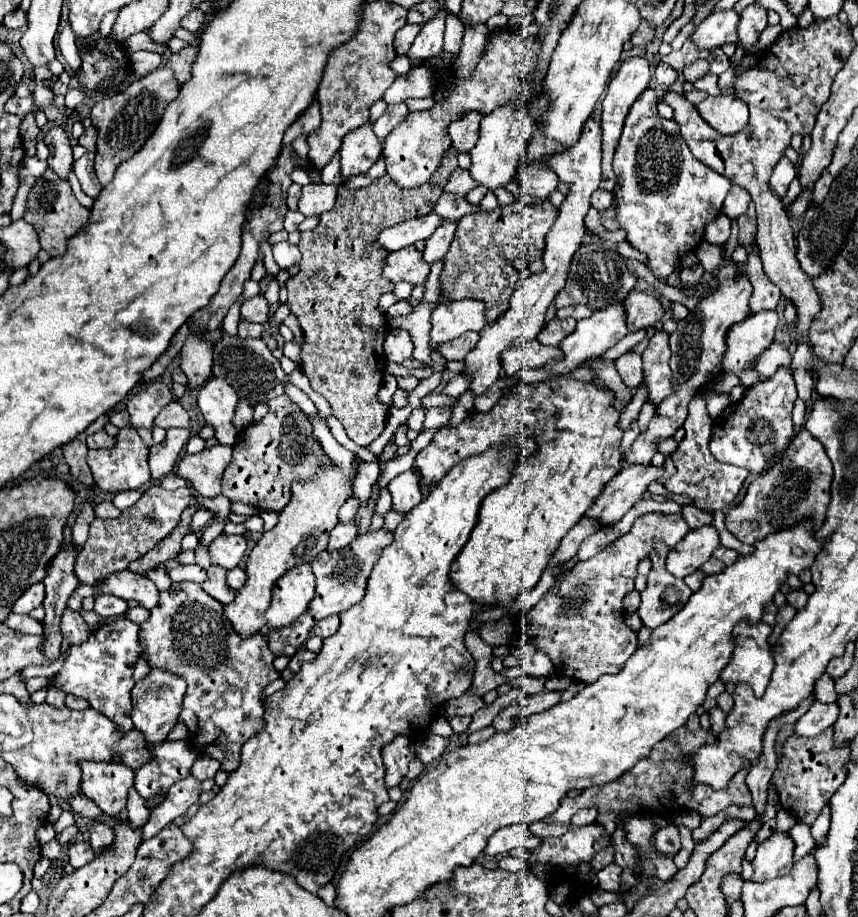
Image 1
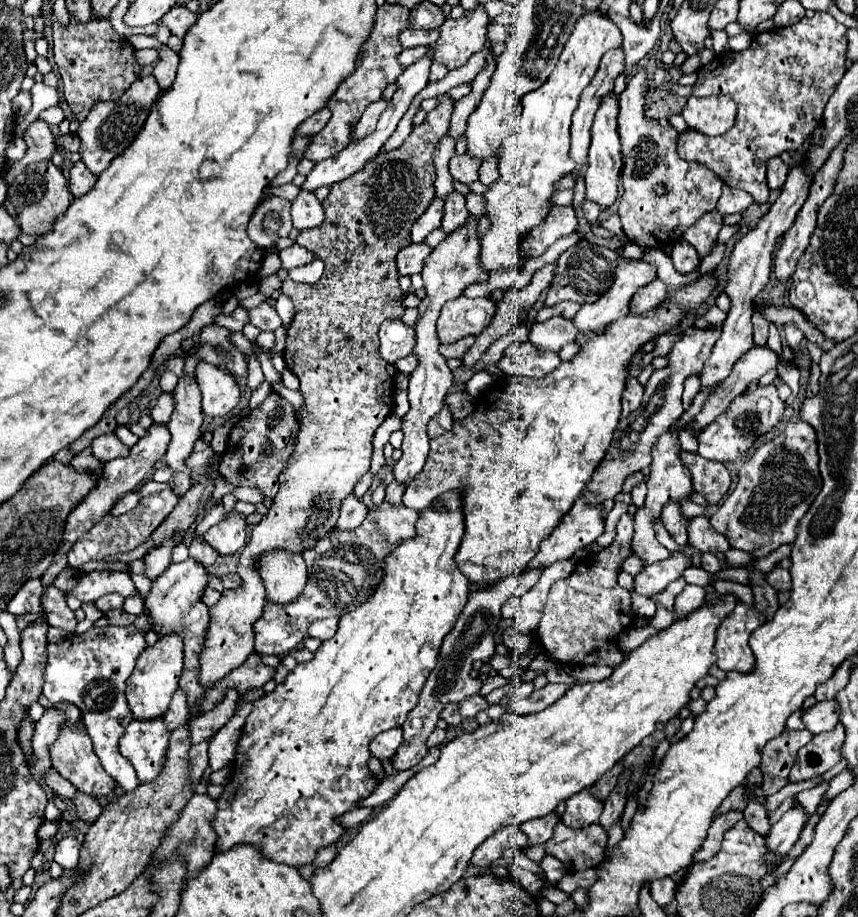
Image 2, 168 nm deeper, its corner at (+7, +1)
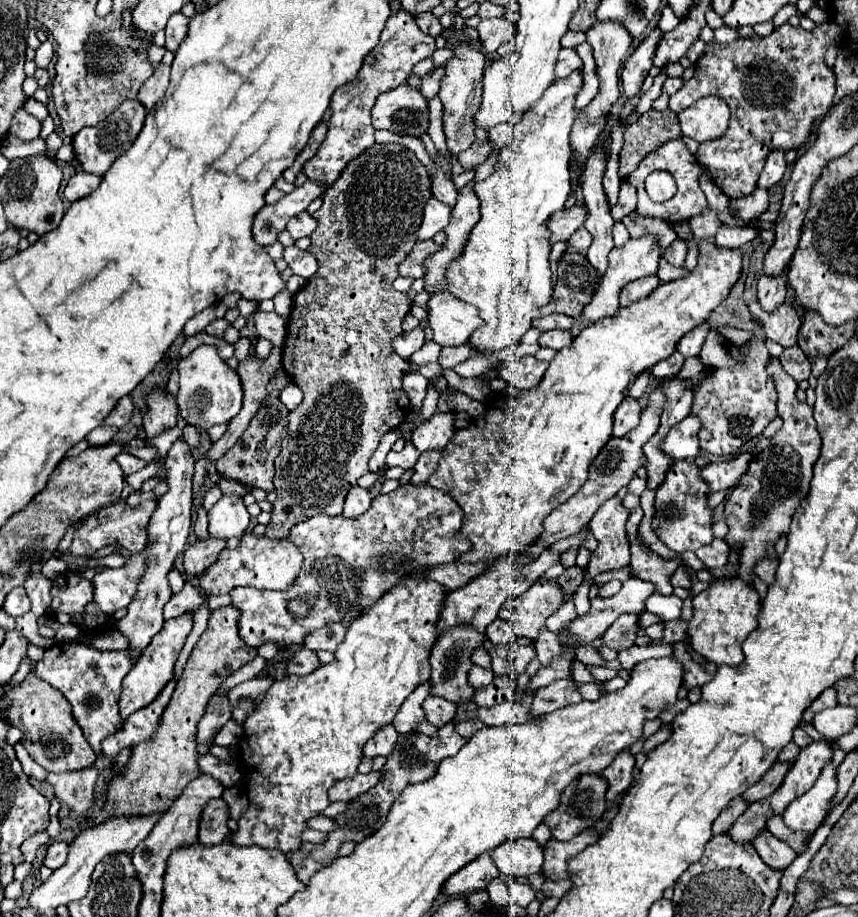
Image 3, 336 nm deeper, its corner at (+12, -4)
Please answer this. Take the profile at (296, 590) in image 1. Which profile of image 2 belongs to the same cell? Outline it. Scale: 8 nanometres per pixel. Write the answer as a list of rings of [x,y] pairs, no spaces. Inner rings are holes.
[[[275,548],[257,558],[257,572],[265,584],[267,600],[277,604],[293,602],[307,584],[307,568],[299,552]]]

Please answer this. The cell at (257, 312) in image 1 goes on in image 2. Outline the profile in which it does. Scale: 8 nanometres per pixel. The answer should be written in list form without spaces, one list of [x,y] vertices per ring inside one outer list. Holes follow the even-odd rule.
[[[267,302],[259,304],[257,308],[253,308],[253,310],[249,312],[249,320],[251,320],[251,324],[257,326],[259,330],[271,330],[271,332],[275,332],[275,330],[283,324],[281,318],[277,316],[275,308],[269,306]]]

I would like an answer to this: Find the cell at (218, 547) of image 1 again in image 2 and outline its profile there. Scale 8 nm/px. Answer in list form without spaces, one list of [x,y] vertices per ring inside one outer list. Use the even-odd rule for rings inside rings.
[[[231,510],[217,526],[209,528],[205,538],[221,556],[239,552],[247,538],[245,516],[239,514],[237,510]]]

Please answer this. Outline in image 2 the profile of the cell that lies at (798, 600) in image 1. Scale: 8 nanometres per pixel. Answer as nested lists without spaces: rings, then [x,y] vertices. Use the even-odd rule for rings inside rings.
[[[775,566],[771,572],[765,574],[767,576],[767,582],[777,590],[777,592],[787,592],[791,588],[791,576],[785,568],[781,566]]]

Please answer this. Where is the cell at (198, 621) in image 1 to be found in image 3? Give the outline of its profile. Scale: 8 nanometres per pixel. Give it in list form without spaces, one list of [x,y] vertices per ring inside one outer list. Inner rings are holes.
[[[208,539],[208,541],[198,541],[192,547],[188,547],[182,555],[182,565],[184,565],[184,575],[188,577],[198,577],[204,573],[220,555],[224,549],[226,541],[224,539]]]

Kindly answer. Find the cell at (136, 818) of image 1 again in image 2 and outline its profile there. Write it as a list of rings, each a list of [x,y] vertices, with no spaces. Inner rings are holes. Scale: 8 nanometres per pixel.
[[[93,626],[83,634],[69,634],[57,644],[47,644],[43,694],[53,704],[71,702],[81,710],[95,754],[99,756],[103,768],[121,784],[125,792],[135,790],[135,784],[139,784],[133,766],[119,754],[119,738],[133,720],[125,700],[125,680],[131,676],[135,660],[145,648],[145,636],[133,626]]]

